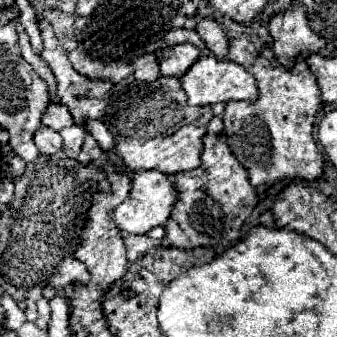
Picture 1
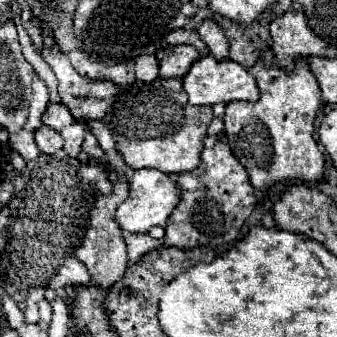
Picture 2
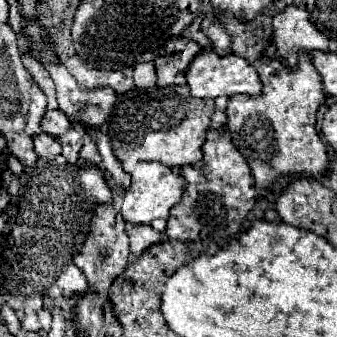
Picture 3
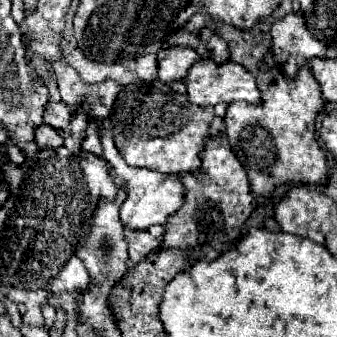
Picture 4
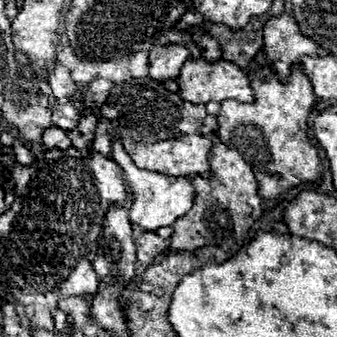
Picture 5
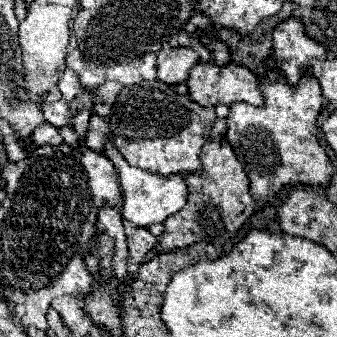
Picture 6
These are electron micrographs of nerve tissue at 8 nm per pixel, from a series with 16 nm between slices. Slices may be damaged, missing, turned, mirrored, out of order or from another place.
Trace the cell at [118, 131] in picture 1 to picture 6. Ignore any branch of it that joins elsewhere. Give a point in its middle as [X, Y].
[158, 131]

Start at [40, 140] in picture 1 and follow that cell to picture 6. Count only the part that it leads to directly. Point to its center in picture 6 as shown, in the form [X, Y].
[45, 135]

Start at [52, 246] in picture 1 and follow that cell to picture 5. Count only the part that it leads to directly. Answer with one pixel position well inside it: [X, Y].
[58, 211]

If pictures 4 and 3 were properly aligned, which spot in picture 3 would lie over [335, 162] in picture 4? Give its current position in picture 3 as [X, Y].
[336, 155]

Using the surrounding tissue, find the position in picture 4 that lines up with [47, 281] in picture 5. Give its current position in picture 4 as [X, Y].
[39, 279]

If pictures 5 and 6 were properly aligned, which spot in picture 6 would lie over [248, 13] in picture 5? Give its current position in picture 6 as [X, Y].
[256, 15]

